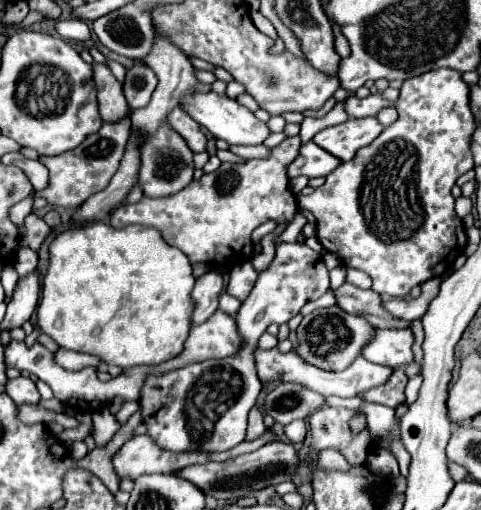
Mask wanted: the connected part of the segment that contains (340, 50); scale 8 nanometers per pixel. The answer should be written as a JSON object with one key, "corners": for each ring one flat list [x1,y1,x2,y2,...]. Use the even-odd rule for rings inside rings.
{"corners":[[330,21,330,23,332,25,335,36,335,50,338,53,338,55,341,56,341,58,346,58,351,54,349,43,341,33,340,28,333,21]]}

